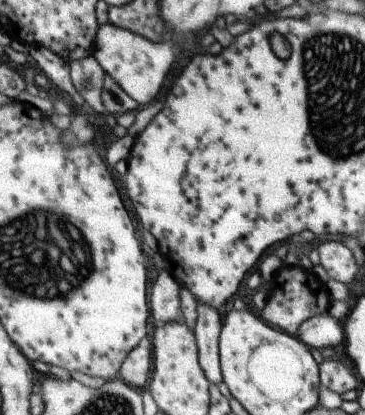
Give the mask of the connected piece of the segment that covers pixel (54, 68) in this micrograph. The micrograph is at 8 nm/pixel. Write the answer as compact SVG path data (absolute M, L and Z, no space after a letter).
M30 46L26 55L39 73L50 80L60 91L66 92L72 98L74 105L80 106L84 103L83 98L74 93L70 84L69 68L66 62L60 60L48 49L38 46Z

